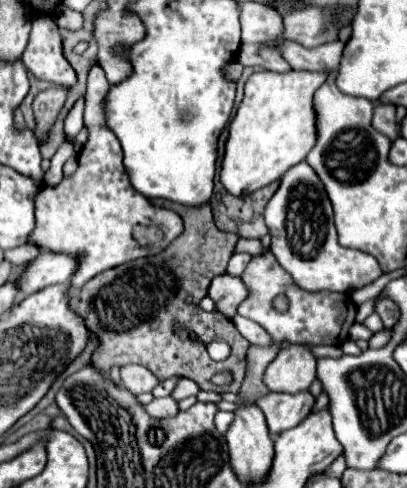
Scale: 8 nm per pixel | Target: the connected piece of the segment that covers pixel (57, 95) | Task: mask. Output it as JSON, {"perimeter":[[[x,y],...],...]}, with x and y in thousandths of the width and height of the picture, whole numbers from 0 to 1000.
{"perimeter":[[[118,180],[84,201],[79,221],[84,221],[84,234],[88,234],[88,250],[93,250],[93,262],[84,270],[88,270],[93,283],[108,283],[118,275],[123,258],[138,246],[143,225],[157,213],[157,205],[162,205],[157,180]]]}

